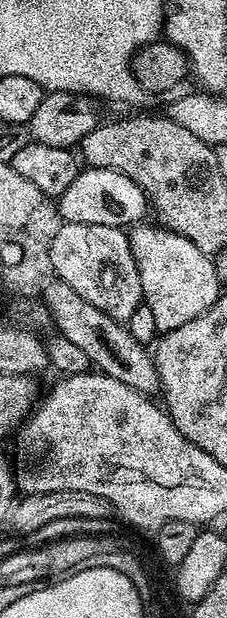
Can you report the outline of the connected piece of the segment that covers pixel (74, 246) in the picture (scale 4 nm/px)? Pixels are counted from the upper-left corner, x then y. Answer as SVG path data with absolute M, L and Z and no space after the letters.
M83 222L61 223L48 249L53 273L64 280L80 298L104 312L109 318L127 323L136 308L142 304L141 284L134 277L135 266L124 247L119 229L108 225L90 225Z

